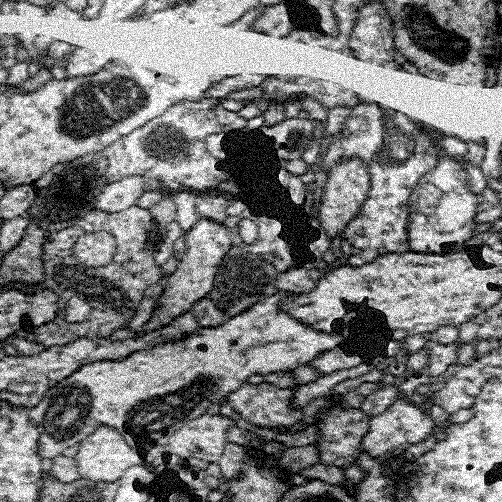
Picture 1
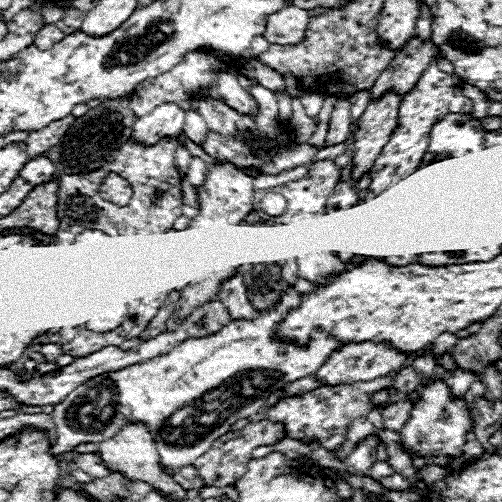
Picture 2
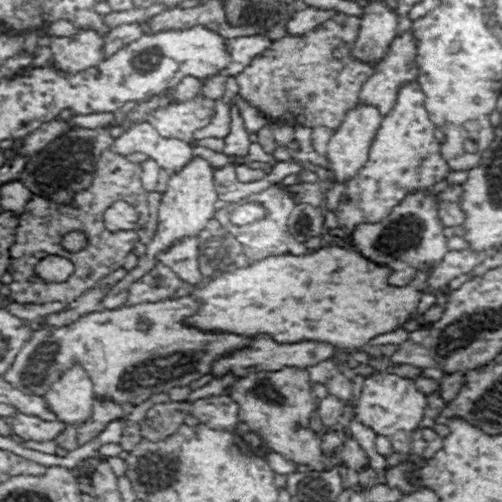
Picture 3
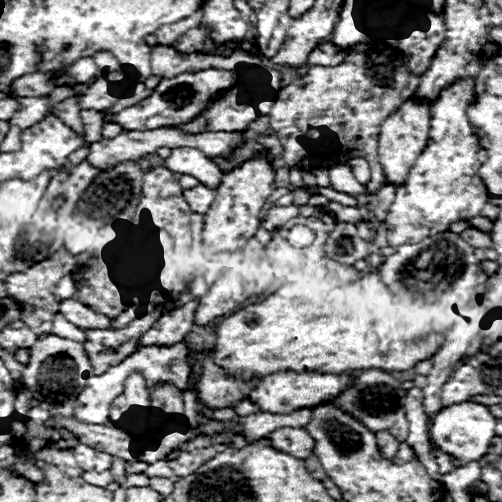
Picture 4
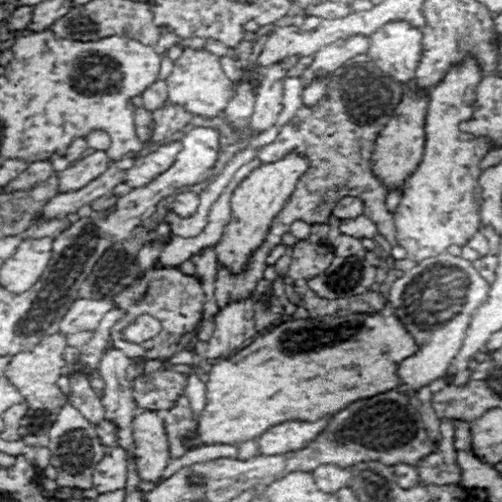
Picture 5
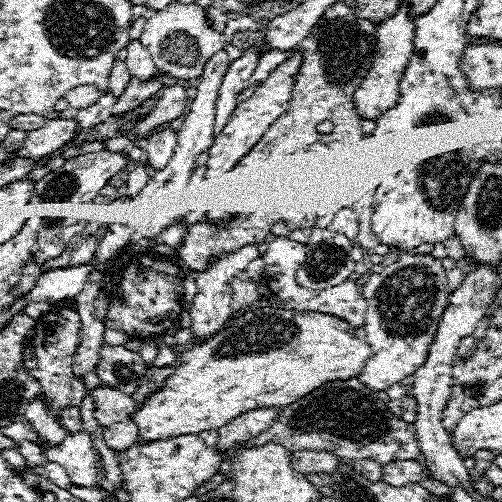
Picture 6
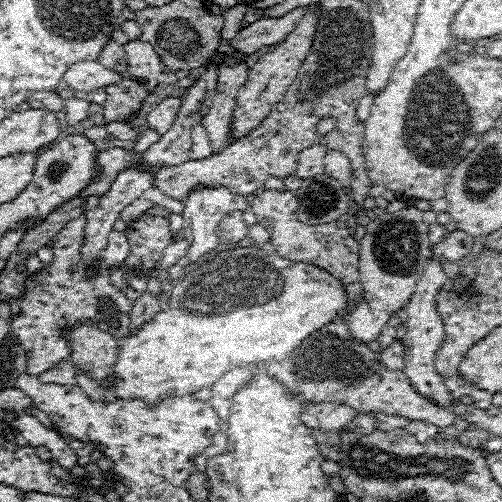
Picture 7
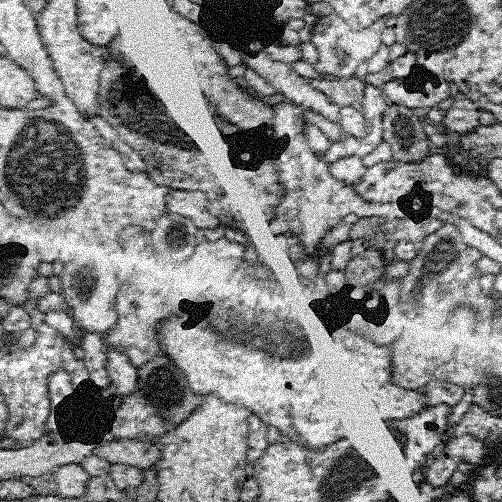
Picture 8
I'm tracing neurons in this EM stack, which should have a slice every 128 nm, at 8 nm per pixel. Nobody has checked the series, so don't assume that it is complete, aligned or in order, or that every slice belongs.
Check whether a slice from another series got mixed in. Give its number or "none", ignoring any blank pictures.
none

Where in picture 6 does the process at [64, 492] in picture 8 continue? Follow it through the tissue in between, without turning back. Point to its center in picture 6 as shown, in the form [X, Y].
[438, 489]

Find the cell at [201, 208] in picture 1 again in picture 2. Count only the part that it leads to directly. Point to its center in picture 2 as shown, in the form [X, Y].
[195, 150]

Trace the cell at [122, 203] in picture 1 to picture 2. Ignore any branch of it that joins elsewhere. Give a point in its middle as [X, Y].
[164, 122]

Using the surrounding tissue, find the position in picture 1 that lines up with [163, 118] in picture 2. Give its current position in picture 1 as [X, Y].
[140, 174]

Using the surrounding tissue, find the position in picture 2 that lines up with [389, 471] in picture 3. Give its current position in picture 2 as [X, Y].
[455, 484]

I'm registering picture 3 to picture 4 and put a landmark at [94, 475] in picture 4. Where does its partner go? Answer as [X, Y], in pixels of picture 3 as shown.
[34, 446]

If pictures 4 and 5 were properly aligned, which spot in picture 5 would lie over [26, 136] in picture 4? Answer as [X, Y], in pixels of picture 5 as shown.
[22, 214]

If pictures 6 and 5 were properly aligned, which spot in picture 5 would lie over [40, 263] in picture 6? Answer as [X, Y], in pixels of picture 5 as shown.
[66, 300]

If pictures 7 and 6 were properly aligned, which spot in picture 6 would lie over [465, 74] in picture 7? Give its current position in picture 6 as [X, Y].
[467, 90]

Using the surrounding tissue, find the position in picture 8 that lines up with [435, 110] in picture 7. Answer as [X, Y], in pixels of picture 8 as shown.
[45, 162]

